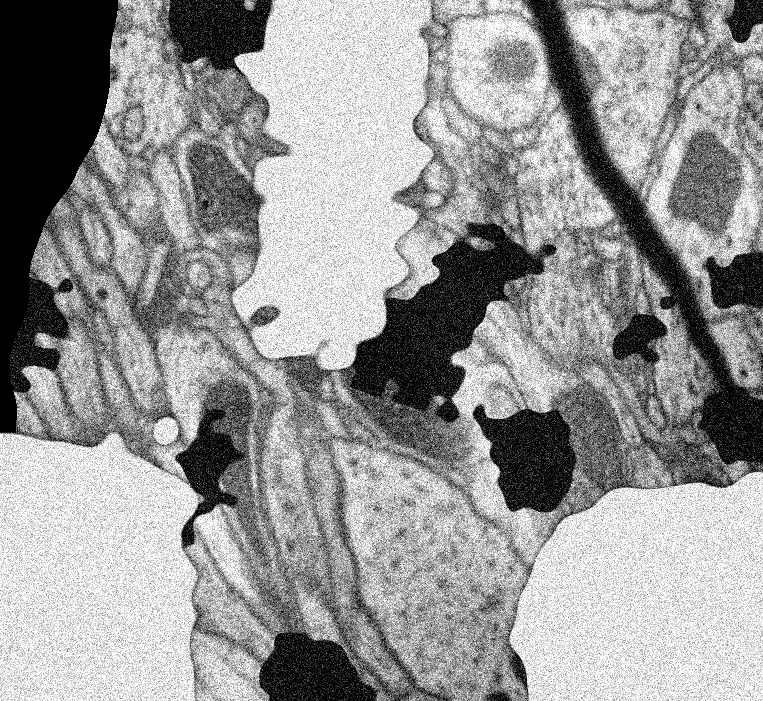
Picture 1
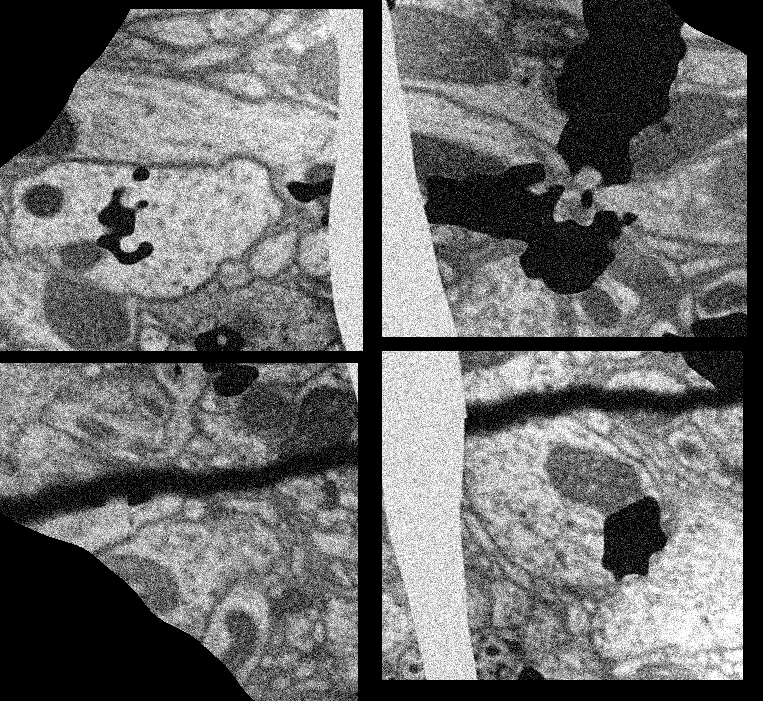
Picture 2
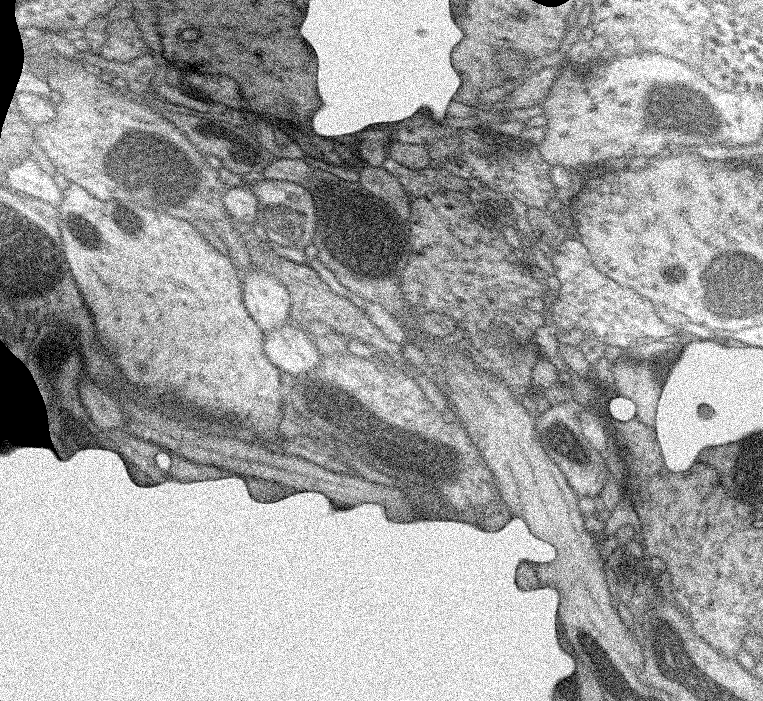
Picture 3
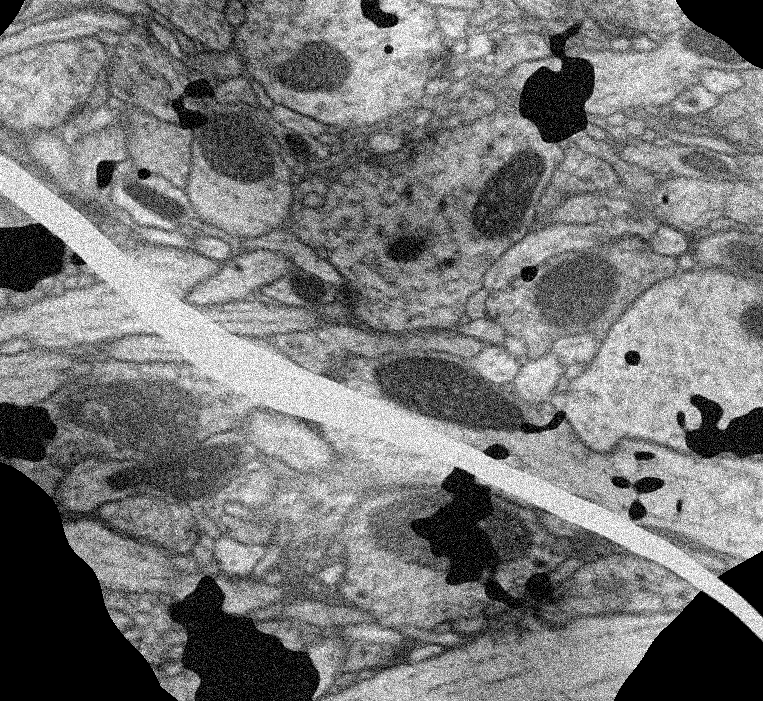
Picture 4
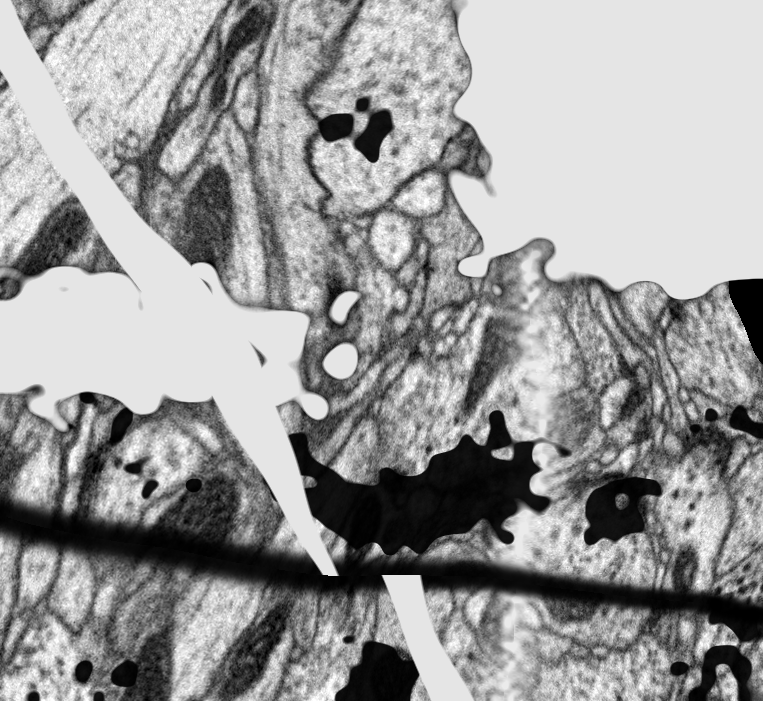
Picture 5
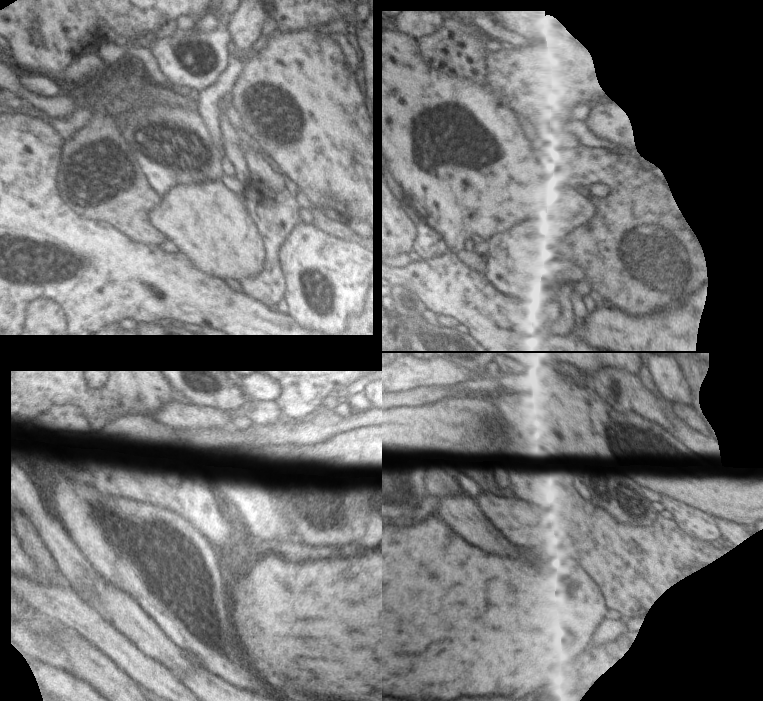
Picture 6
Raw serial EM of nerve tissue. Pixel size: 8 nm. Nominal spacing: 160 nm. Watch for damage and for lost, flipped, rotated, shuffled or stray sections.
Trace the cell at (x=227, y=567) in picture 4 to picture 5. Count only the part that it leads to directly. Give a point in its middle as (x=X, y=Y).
(x=76, y=456)

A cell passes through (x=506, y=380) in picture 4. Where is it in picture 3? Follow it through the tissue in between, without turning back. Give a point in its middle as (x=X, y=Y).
(x=291, y=352)

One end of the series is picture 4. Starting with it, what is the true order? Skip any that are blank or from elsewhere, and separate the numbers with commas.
4, 2, 5, 3, 1, 6

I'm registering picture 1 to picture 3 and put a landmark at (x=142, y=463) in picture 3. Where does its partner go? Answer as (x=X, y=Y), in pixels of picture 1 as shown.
(x=314, y=621)

